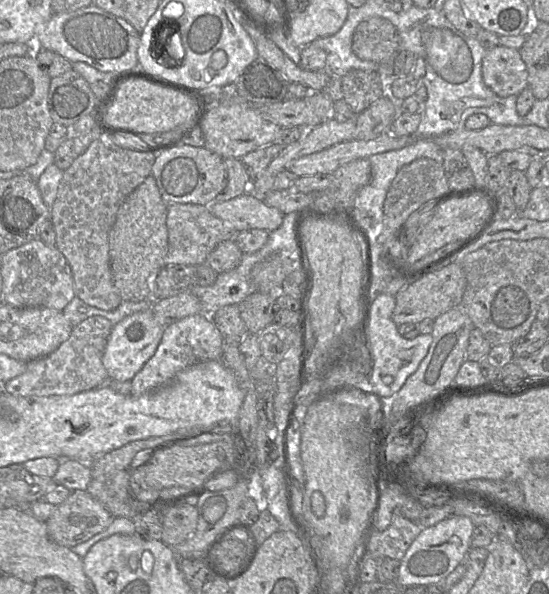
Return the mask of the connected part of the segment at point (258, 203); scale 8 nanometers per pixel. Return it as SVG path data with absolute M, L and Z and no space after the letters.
M252 193L225 202L213 202L209 207L215 217L236 232L251 229L272 232L281 226L284 218L278 209L267 206Z

